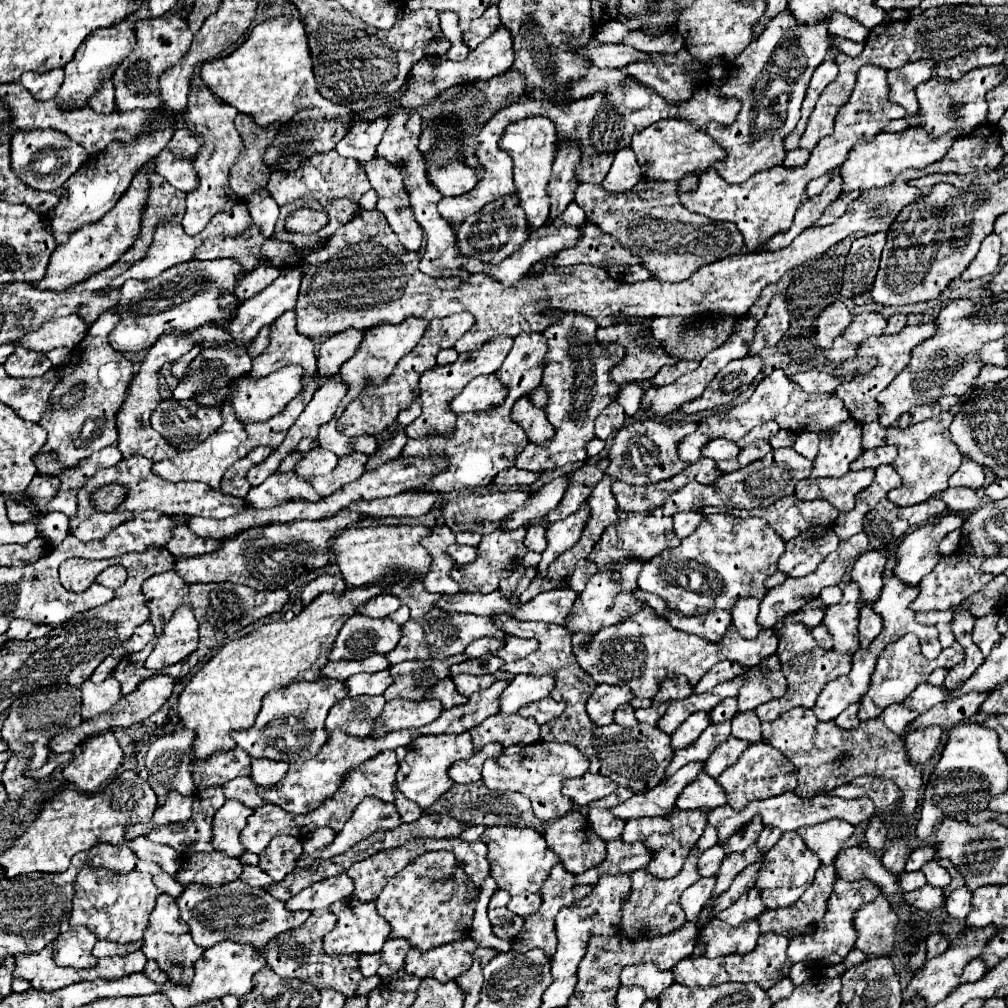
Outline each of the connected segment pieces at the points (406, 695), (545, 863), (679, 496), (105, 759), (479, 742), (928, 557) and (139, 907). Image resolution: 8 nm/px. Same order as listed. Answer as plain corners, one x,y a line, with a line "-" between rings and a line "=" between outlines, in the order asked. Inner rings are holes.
456,654
448,660
406,660
394,664
392,686
384,692
386,700
404,698
404,700
424,700
424,694
432,690
442,678
450,674
450,666
466,660
464,654
=
492,826
486,828
480,840
488,846
490,872
498,882
498,888
506,890
510,896
522,892
538,892
548,878
548,872
560,862
560,856
552,852
544,836
532,828
514,828
514,826
=
782,448
782,450
772,450
764,458
748,464
746,468
740,468
736,472
724,474
716,484
712,486
702,486
698,482
690,482
682,490
674,492
670,498
674,498
676,504
686,504
684,510
676,512
700,512
704,506
718,506
718,508
740,508
740,510
752,510
752,508
762,508
764,502
772,502
784,496
794,494
794,486
798,480
804,480
810,476
812,470
812,460
806,456
800,456
794,448
=
112,732
98,734
84,742
82,750
64,768
64,778
82,792
96,792
106,780
116,778
124,762
124,752
=
520,714
514,716
490,716
482,724
470,730
474,748
480,750
488,742
498,742
502,746
530,746
540,742
540,724
532,718
522,718
=
946,514
940,520
936,520
936,524
926,524
912,530
894,552
896,564
892,568
892,574
908,586
918,586
922,576
932,572
932,568
940,560
940,540
948,532
960,528
962,522
964,520
960,516
=
82,868
74,882
74,900
70,912
70,928
86,926
90,932
98,936
98,940
110,940
118,944
134,942
142,938
142,932
148,924
148,916
160,896
160,890
154,886
150,874
130,872
130,874
116,874
108,872
106,868

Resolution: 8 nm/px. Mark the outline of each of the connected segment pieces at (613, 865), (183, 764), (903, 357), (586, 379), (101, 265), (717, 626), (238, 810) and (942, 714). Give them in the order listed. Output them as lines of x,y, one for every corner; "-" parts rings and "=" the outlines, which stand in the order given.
614,840
606,846
608,854
606,860
588,870
586,874
576,874
578,884
590,884
594,886
602,874
628,874
634,870
642,870
650,864
652,860
652,850
644,842
634,842
634,844
624,844
622,840
=
180,730
176,734
166,734
160,736
156,742
152,742
148,754
146,754
146,768
148,768
148,784
152,786
152,790
158,796
158,802
164,804
168,792
176,790
182,796
194,796
196,786
194,780
190,776
190,762
192,762
192,740
194,734
190,730
=
932,320
932,322
926,322
926,324
916,324
916,326
906,326
902,332
898,334
882,334
882,336
872,336
868,340
864,340
860,344
860,350
858,350
858,356
874,356
878,360
876,368
872,368
868,374
860,374
860,376
854,376
850,382
844,382
840,384
834,394
840,396
840,400
844,402
844,406
848,408
850,416
864,424
864,422
878,422
880,418
880,404
876,400
876,396
896,378
896,374
900,374
908,362
910,362
910,352
916,344
920,344
922,340
926,340
928,336
932,336
932,332
936,332
938,328
938,322
=
552,312
556,316
556,322
544,328
544,336
548,340
548,352
544,356
544,370
542,370
542,382
540,386
548,392
548,406
546,414
550,422
556,428
554,438
540,446
540,444
526,444
524,450
516,456
516,468
524,468
530,472
544,472
558,466
564,466
568,462
586,460
586,444
594,438
594,420
604,410
604,406
612,404
620,392
620,384
612,384
612,378
608,372
612,372
612,364
616,360
624,358
624,348
620,344
600,344
596,340
596,322
590,316
576,316
576,312
=
144,164
140,172
130,182
130,188
124,192
124,196
116,202
116,206
102,216
100,222
88,224
84,228
78,228
70,234
68,244
60,244
56,252
50,256
50,264
46,270
46,276
36,284
36,288
46,290
66,290
68,286
86,280
90,274
100,272
108,266
112,266
120,256
134,244
138,232
140,232
140,220
144,214
144,200
148,200
148,172
152,168
=
638,592
638,596
642,600
646,600
646,604
652,606
660,616
664,616
674,628
684,630
684,632
694,634
694,636
700,636
704,640
712,640
712,642
722,640
724,638
724,632
728,632
728,626
732,624
730,612
726,612
726,610
714,610
712,614
706,614
706,616
682,618
680,614
670,612
666,608
664,600
660,600
660,596
652,596
648,592
=
226,800
226,804
216,812
214,816
214,828
212,828
212,846
214,850
222,850
228,856
238,858
240,854
244,854
244,846
240,844
238,836
240,830
246,826
246,818
252,814
254,810
234,802
234,800
=
970,692
964,694
956,700
950,702
942,702
936,708
930,708
928,712
920,714
916,720
912,720
912,724
908,724
908,732
916,730
916,728
928,728
928,726
940,726
944,730
954,728
960,722
966,722
972,714
978,712
978,706
986,700
990,692

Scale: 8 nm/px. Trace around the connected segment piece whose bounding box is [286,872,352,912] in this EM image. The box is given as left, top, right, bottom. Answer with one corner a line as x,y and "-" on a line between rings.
346,872
332,876
328,880
320,880
308,888
304,888
304,892
298,892
296,896
292,896
292,900
286,902
288,910
322,910
328,908
332,902
342,900
346,896
352,894
352,880

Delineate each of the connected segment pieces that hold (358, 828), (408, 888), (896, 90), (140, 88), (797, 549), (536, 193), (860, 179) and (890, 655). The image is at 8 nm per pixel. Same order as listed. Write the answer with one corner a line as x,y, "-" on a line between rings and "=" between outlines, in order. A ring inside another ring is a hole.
368,796
368,800
362,800
362,804
356,806
356,812
348,820
348,824
344,824
342,832
336,834
334,842
328,848
318,850
312,856
300,856
298,866
304,868
304,866
310,866
312,860
318,860
318,858
326,860
336,854
344,854
350,846
364,840
372,832
390,830
400,824
402,824
402,818
394,804
384,804
384,800
376,800
376,798
=
426,852
400,870
376,900
378,914
392,926
390,938
404,938
412,948
426,952
450,944
470,932
478,888
468,880
464,865
456,862
452,852
=
916,60
912,64
906,64
898,70
888,70
888,100
894,104
900,104
908,114
918,112
918,100
914,94
914,88
920,82
926,82
932,76
934,60
=
166,14
160,18
138,22
136,38
138,42
132,54
116,68
112,76
114,90
116,90
114,104
118,112
132,112
136,108
144,108
144,110
160,108
158,80
164,74
164,70
168,70
172,64
176,64
176,60
180,60
180,56
184,56
184,52
188,52
192,44
192,32
188,30
188,24
176,14
=
814,526
808,528
808,532
800,532
800,536
792,538
790,542
786,542
786,552
780,556
780,570
788,576
806,576
810,572
814,572
818,568
818,564
836,550
838,546
838,536
832,532
832,526
=
528,116
524,120
512,122
506,126
500,148
508,152
508,156
514,162
514,182
516,192
520,198
520,204
528,216
530,230
540,228
548,222
548,180
550,180
550,168
556,154
556,126
546,116
=
908,128
904,132
880,132
876,140
868,140
868,144
856,144
852,152
848,154
848,160
840,166
840,176
842,176
842,194
848,192
868,192
872,188
884,188
894,182
894,178
908,170
908,168
926,168
928,164
940,160
946,150
952,146
952,142
962,136
964,132
950,132
940,138
930,138
924,130
=
908,634
908,636
900,638
900,640
896,640
894,644
888,644
886,650
882,650
880,656
878,656
876,670
874,670
872,682
870,682
870,690
860,700
860,710
858,710
860,720
878,718
884,708
888,708
890,704
902,702
918,684
924,684
928,680
928,676
930,676
932,670
936,670
936,668
952,668
962,658
964,658
964,650
962,650
962,646
958,642
954,642
948,648
944,648
936,660
928,660
928,658
922,656
920,644
918,644
916,636

